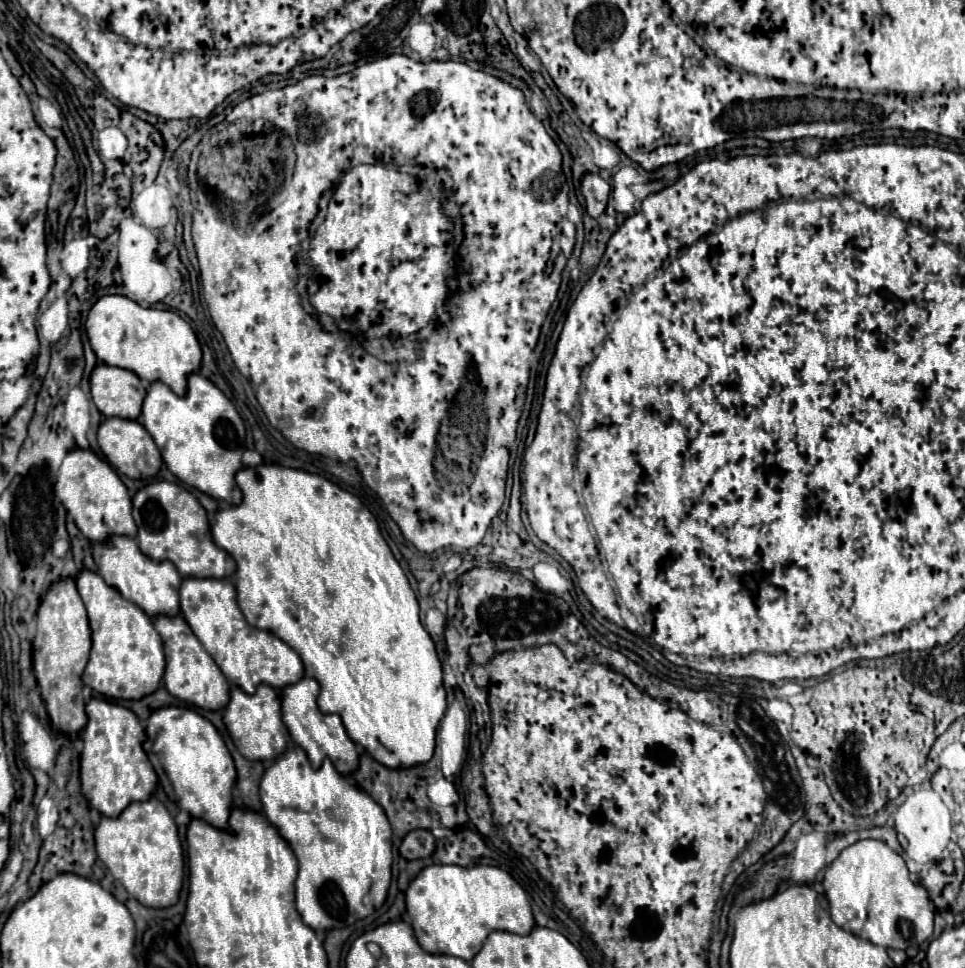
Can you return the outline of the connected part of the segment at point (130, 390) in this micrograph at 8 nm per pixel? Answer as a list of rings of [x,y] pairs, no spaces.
[[[97,365],[91,373],[91,395],[105,417],[137,419],[147,383],[135,373],[111,365]]]

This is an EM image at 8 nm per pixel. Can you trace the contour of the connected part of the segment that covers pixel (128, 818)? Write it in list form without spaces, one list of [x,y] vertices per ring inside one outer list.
[[[159,799],[135,801],[115,819],[103,817],[95,829],[95,843],[99,859],[139,903],[153,909],[165,909],[179,901],[185,875],[183,847],[177,825]]]

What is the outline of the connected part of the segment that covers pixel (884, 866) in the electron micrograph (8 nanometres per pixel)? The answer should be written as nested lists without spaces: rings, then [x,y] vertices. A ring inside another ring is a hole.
[[[865,839],[849,845],[827,867],[823,879],[824,895],[831,907],[831,919],[855,937],[881,947],[917,947],[933,935],[935,906],[923,885],[909,879],[901,855],[883,841]]]

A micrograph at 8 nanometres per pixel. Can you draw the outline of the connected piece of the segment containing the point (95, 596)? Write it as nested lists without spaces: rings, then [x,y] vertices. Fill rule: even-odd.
[[[83,571],[77,575],[77,589],[87,607],[93,631],[91,657],[83,681],[93,691],[113,699],[143,699],[155,693],[165,671],[165,655],[153,621],[135,603],[123,599],[117,589],[109,587],[97,573]]]

